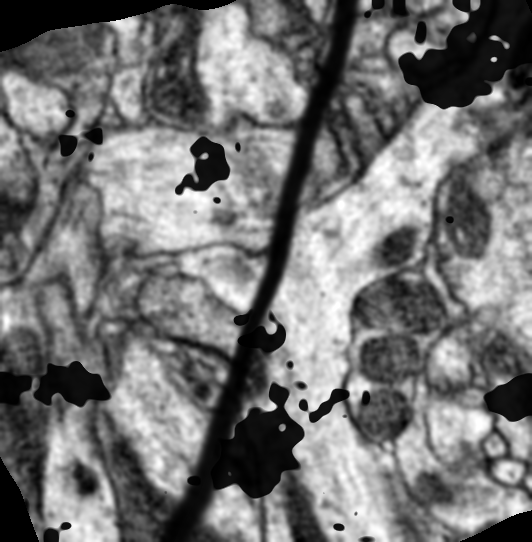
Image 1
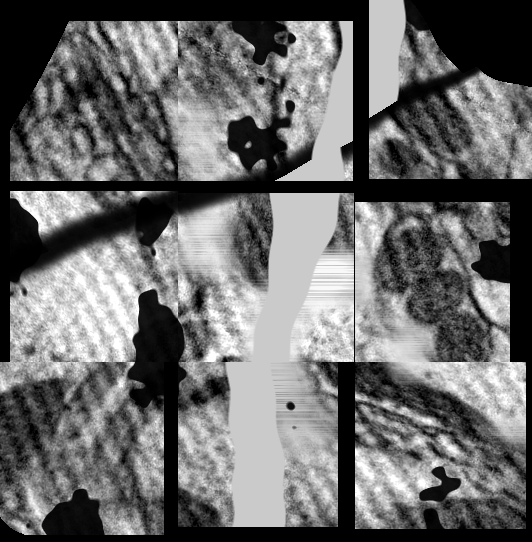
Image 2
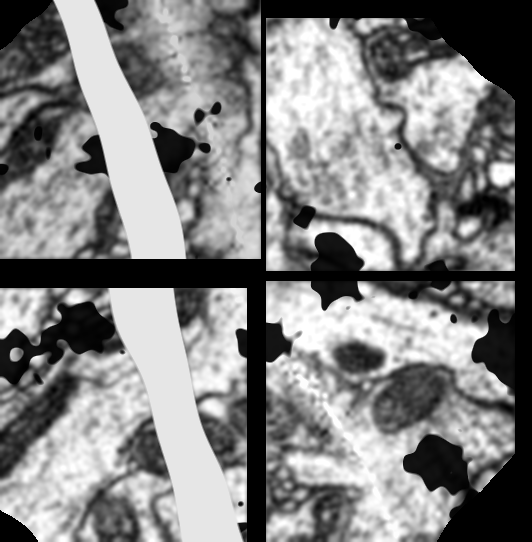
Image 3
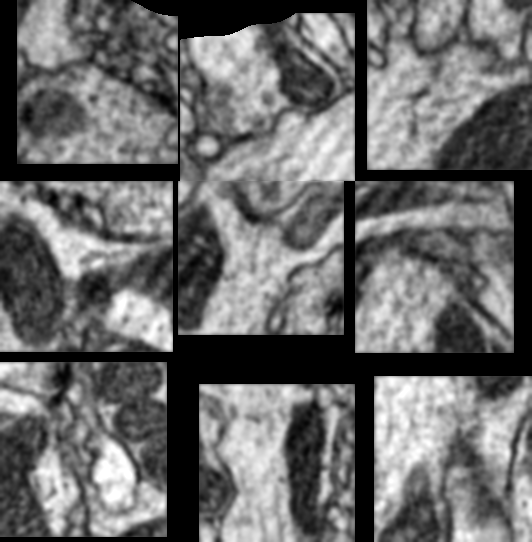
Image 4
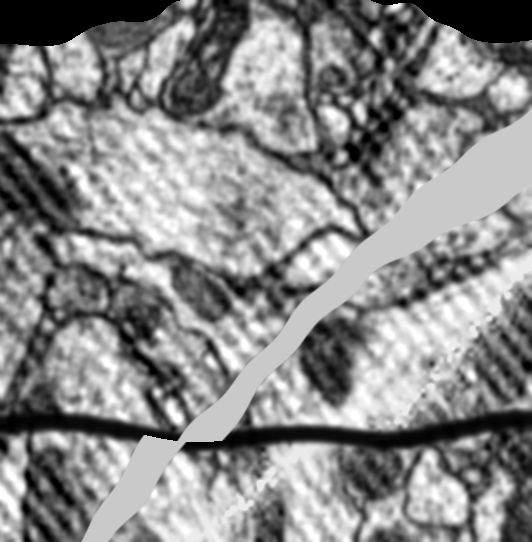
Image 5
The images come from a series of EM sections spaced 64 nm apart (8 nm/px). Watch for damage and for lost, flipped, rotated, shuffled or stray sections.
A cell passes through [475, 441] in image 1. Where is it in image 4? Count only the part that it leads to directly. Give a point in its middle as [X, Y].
[113, 471]

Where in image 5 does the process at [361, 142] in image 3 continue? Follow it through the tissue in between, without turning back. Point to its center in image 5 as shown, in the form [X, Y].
[212, 194]

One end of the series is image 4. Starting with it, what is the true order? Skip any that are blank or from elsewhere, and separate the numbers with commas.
4, 2, 5, 3, 1

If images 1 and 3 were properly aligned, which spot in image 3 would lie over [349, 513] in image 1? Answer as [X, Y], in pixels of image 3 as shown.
[54, 463]

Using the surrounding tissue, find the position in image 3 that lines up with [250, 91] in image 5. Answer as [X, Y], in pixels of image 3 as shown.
[427, 92]

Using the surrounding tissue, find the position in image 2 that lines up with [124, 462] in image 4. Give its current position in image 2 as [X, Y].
[483, 302]

